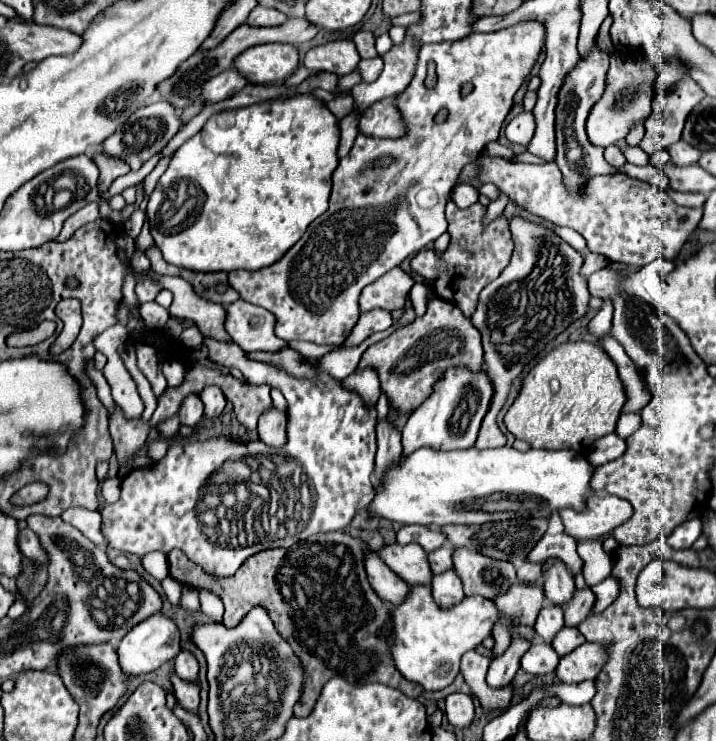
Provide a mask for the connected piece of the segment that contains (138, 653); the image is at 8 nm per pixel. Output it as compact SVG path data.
M154 614L152 618L146 618L138 626L134 626L120 642L118 646L118 656L120 656L120 666L126 674L146 674L162 666L166 660L174 658L180 652L180 630L164 614Z

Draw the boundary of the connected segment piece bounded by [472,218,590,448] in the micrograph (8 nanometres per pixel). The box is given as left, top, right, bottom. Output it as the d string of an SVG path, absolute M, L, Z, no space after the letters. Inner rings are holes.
M514 218L510 230L514 240L512 260L508 268L480 292L480 302L472 314L472 324L482 334L484 368L496 386L492 406L474 444L476 448L500 448L506 444L506 436L496 426L496 414L506 402L512 380L552 338L586 314L590 300L586 278L580 276L584 258L572 246L560 240L550 228L524 218Z

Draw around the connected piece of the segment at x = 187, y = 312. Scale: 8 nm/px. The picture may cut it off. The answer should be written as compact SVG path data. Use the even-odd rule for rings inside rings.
M152 270L150 276L154 276L164 288L168 288L174 294L174 302L170 306L172 316L194 322L200 328L200 332L208 338L216 338L218 342L232 342L232 338L224 330L224 320L226 320L224 306L200 298L184 278L158 276Z

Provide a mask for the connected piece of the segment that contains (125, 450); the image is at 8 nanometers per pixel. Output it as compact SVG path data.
M116 406L116 410L110 416L110 436L114 440L114 452L120 462L118 476L124 478L132 468L128 466L128 460L136 450L142 450L146 446L148 430L152 428L152 422L138 420L126 420L122 410Z

